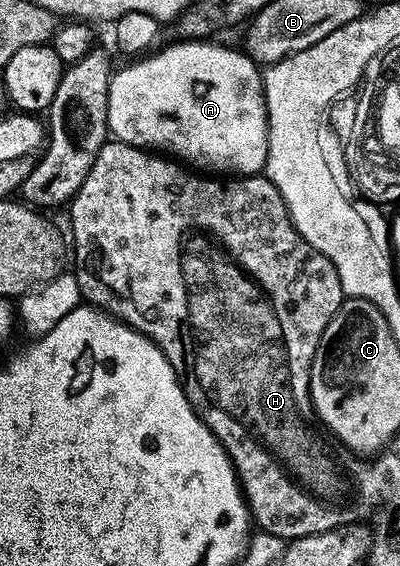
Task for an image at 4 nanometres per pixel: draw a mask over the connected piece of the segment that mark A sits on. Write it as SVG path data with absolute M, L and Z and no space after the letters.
M172 42L169 48L164 48L153 56L148 54L137 59L137 64L128 64L125 68L117 67L112 73L112 79L108 81L108 131L124 144L135 144L136 147L145 150L159 150L161 153L171 154L197 169L207 170L212 174L227 174L232 178L255 176L263 173L268 167L268 106L264 96L264 77L257 61L253 60L247 51L235 52L232 48L223 48L220 44L212 43Z

